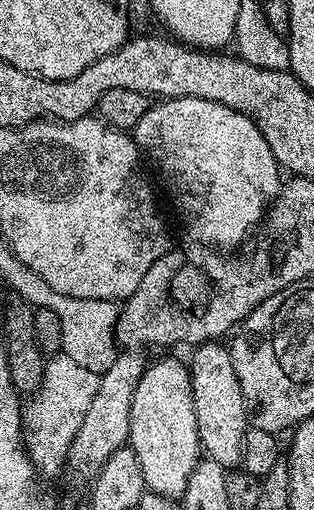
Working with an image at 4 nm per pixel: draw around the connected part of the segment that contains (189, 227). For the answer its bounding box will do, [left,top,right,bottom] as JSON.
[131,96,283,250]

